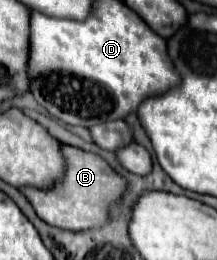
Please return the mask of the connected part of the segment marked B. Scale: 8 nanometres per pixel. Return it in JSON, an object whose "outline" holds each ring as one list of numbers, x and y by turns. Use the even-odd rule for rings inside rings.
{"outline":[[61,144,61,154,65,158,65,174,49,188,23,186,19,188,21,194,25,194,25,198,31,202,37,216,51,226,63,230,87,230,101,226,107,218,107,206,123,194,125,180,115,174,111,166,97,154,73,148,69,144]]}

